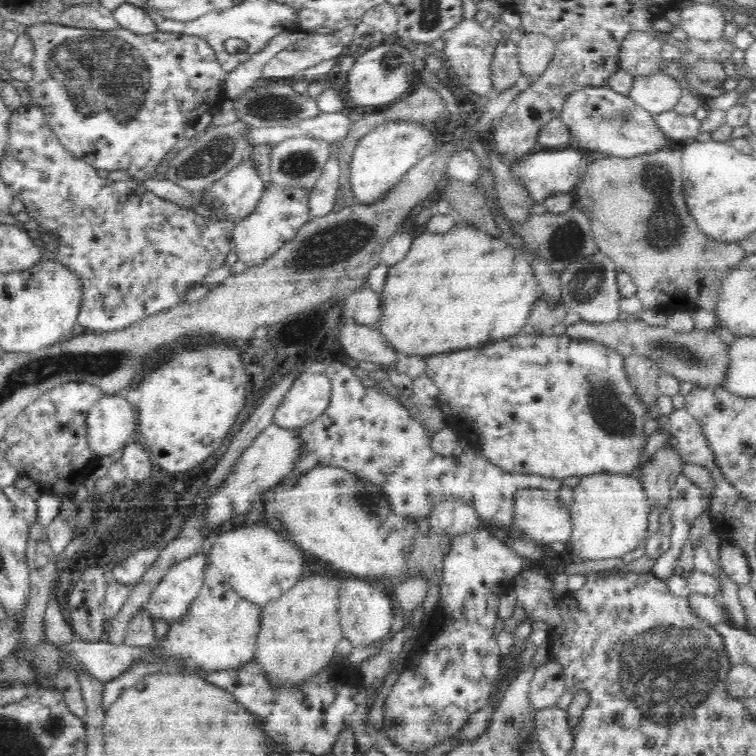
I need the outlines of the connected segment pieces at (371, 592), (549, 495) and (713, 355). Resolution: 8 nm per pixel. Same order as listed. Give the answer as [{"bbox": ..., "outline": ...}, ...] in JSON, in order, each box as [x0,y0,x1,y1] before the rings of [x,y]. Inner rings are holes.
[{"bbox":[339,578,399,647],"outline":[[[352,578],[340,584],[339,615],[344,638],[354,647],[362,647],[388,638],[399,618],[395,615],[393,600],[384,593],[374,580]]]},{"bbox":[513,488,571,545],"outline":[[[522,488],[516,491],[513,507],[513,526],[523,536],[526,536],[539,545],[552,542],[568,543],[571,536],[571,514],[569,507],[565,507],[558,499],[556,490],[544,490],[543,488]]]},{"bbox":[565,320,730,388],"outline":[[[616,320],[614,322],[578,321],[567,327],[565,335],[576,340],[591,340],[617,350],[622,356],[642,355],[657,361],[662,374],[675,376],[679,381],[688,380],[700,387],[712,385],[724,388],[724,378],[730,366],[729,348],[720,339],[718,328],[692,332],[674,332],[666,326],[651,326],[643,320]],[[704,346],[708,348],[702,348]]]}]

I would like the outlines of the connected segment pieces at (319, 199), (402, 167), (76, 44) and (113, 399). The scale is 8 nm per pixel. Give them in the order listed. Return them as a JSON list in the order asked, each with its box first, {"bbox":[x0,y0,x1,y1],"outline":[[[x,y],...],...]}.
[{"bbox":[308,155,340,220],"outline":[[[331,155],[328,162],[322,168],[322,176],[318,178],[316,186],[310,190],[308,202],[311,220],[327,216],[332,212],[336,203],[336,192],[340,186],[340,172],[338,155]]]},{"bbox":[350,121,441,204],"outline":[[[391,121],[378,126],[358,140],[350,160],[350,186],[354,202],[372,204],[394,188],[420,160],[437,152],[441,146],[436,140],[437,130],[420,124]]]},{"bbox":[21,22,229,180],"outline":[[[38,22],[34,26],[21,28],[21,33],[28,35],[34,43],[34,58],[29,64],[33,67],[34,76],[27,82],[27,90],[30,93],[31,103],[38,105],[48,124],[48,127],[56,133],[60,143],[72,153],[74,157],[84,160],[90,166],[98,170],[126,170],[130,176],[137,180],[146,178],[158,178],[156,168],[161,162],[167,162],[171,151],[176,148],[180,138],[192,139],[195,134],[196,124],[202,114],[212,113],[213,110],[222,104],[226,97],[222,94],[225,83],[229,78],[228,74],[216,59],[216,54],[208,42],[200,36],[188,36],[186,34],[172,34],[157,30],[152,34],[134,34],[127,28],[118,27],[116,30],[94,30],[86,28],[72,28],[51,22]]]},{"bbox":[85,394,137,458],"outline":[[[103,394],[90,407],[85,438],[95,456],[104,458],[134,441],[137,411],[124,397]]]}]

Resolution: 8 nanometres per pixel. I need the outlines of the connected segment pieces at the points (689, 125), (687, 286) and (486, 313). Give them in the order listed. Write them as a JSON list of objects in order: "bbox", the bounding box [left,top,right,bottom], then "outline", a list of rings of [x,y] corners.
[{"bbox":[655,111,701,142],"outline":[[[669,111],[656,115],[655,122],[667,138],[676,142],[695,140],[701,132],[701,122],[696,120],[694,115],[680,115],[675,111]]]},{"bbox":[573,149,747,315],"outline":[[[663,149],[652,155],[643,155],[630,159],[622,159],[615,157],[602,158],[594,162],[588,162],[588,168],[583,170],[582,178],[575,186],[573,204],[580,207],[590,215],[592,220],[592,233],[594,233],[595,244],[597,250],[604,253],[612,260],[612,264],[619,272],[626,272],[636,283],[636,296],[641,300],[644,309],[664,308],[671,312],[678,310],[695,310],[706,309],[715,315],[717,300],[721,289],[723,278],[747,255],[740,247],[738,242],[716,242],[708,236],[702,234],[700,229],[696,228],[696,222],[690,218],[690,212],[686,208],[685,196],[683,193],[683,168],[682,168],[683,150]]]},{"bbox":[377,219,539,358],"outline":[[[458,219],[456,226],[444,235],[421,230],[413,238],[408,254],[389,267],[381,292],[381,319],[377,329],[394,352],[406,356],[415,354],[428,358],[454,350],[478,348],[521,333],[520,328],[527,324],[531,308],[539,299],[535,291],[537,285],[528,254]]]}]

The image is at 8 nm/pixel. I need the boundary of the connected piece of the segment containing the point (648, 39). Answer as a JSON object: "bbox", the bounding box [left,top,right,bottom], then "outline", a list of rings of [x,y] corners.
{"bbox":[619,30,666,78],"outline":[[[637,30],[628,32],[619,52],[620,68],[634,78],[654,75],[666,61],[660,55],[664,46],[660,37]]]}

